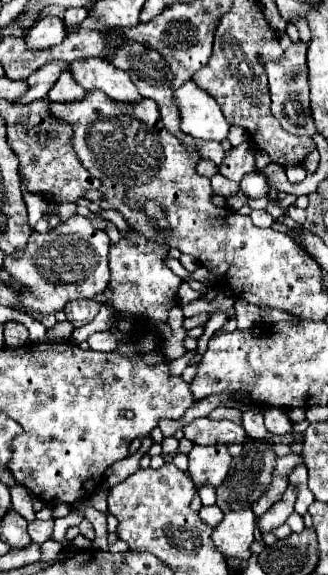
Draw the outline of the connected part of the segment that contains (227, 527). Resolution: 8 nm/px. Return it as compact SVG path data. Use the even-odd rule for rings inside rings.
M240 509L240 511L230 511L224 515L222 523L214 529L212 541L216 549L224 555L224 559L250 559L250 545L254 541L254 513L250 509Z

